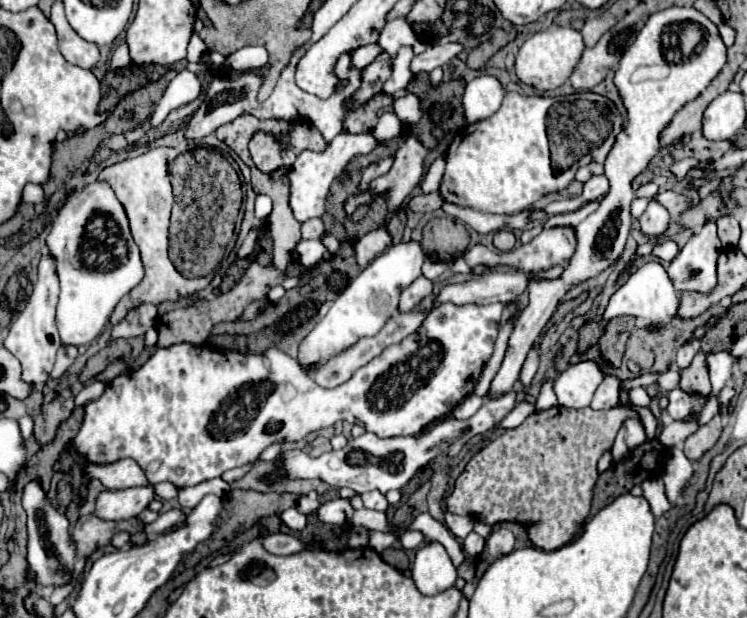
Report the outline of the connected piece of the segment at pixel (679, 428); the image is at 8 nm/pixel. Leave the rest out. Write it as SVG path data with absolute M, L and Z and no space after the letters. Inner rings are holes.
M672 421L662 429L662 433L658 435L658 441L662 441L662 445L666 445L668 449L682 447L686 437L690 437L696 429L698 429L696 421Z

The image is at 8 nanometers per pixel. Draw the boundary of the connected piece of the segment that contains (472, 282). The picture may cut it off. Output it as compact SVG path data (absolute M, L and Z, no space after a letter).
M502 271L502 273L478 275L464 283L442 287L434 305L444 305L444 303L488 305L498 301L514 301L526 291L526 281L530 281L530 277L532 273L524 273L524 271Z

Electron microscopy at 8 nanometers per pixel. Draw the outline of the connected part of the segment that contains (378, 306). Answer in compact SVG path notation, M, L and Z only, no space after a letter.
M420 243L390 245L386 253L378 255L332 303L326 317L312 329L312 333L300 343L300 365L322 363L332 355L354 345L360 337L370 337L382 329L382 325L398 311L400 293L420 277L420 267L426 255Z

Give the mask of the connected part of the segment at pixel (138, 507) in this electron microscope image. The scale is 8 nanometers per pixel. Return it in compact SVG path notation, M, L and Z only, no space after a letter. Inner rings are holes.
M132 487L120 491L104 491L96 497L94 515L104 521L122 521L138 517L154 499L152 487Z

